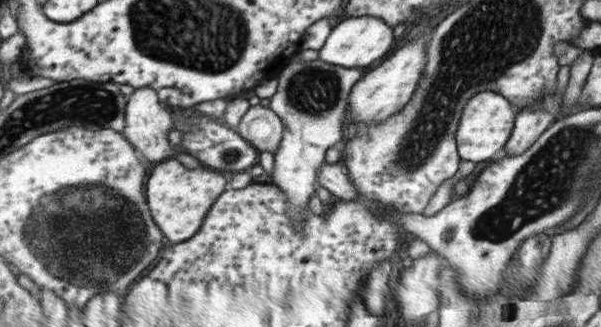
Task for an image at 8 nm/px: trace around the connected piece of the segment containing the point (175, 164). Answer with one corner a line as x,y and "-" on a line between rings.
176,159
158,162
156,167
152,165
150,169
152,173
147,175
148,207
150,207
150,213
156,225
174,243
190,239
202,227
206,211
210,211
212,203
224,193
226,177
220,173
212,173
212,171
204,171
200,168
186,169

